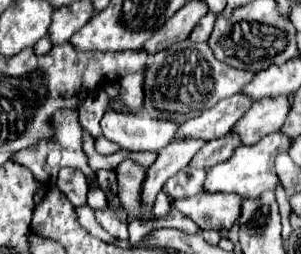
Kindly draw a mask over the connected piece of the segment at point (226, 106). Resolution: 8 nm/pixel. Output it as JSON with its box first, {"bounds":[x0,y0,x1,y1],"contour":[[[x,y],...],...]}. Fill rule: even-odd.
{"bounds":[174,93,252,141],"contour":[[[240,93],[224,101],[218,101],[212,109],[204,111],[200,117],[182,123],[174,139],[202,139],[202,141],[220,139],[226,133],[230,133],[232,125],[250,109],[250,105],[252,101],[248,101],[248,97]]]}

